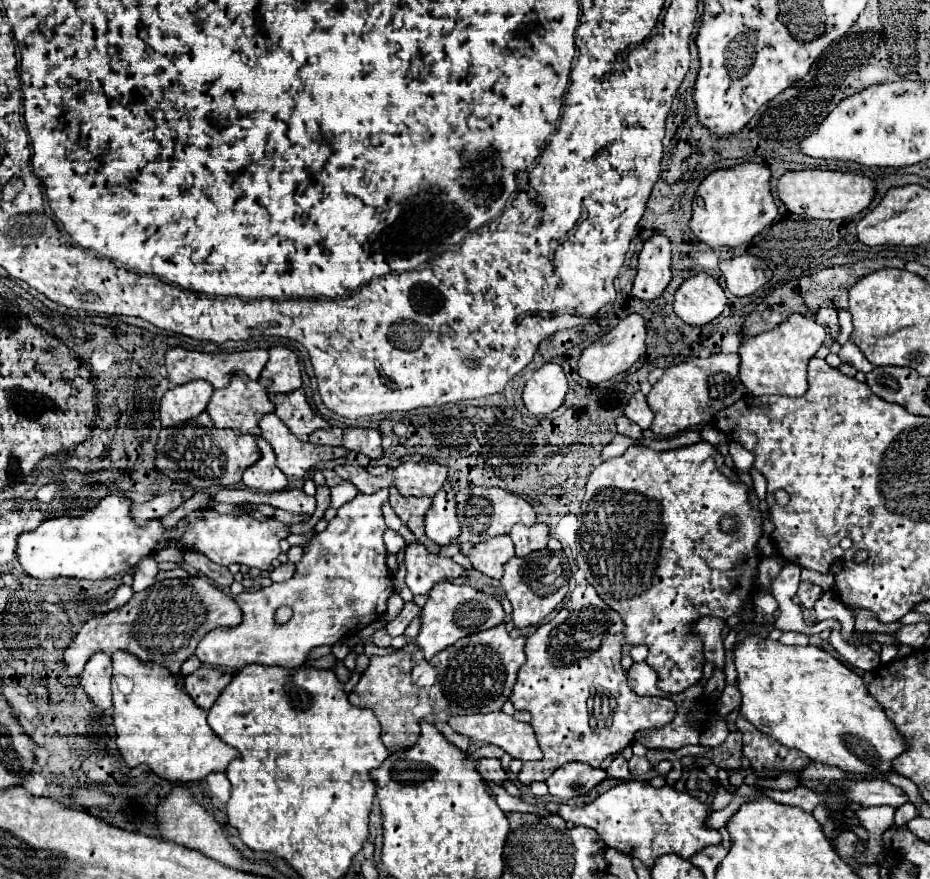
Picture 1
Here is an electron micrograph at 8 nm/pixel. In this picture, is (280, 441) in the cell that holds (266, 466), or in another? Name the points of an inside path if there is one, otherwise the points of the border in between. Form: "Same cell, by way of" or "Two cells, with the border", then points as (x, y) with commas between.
Two cells, with the border (259, 437), (266, 439), (270, 443), (270, 446), (274, 449), (276, 464), (278, 465), (278, 468), (288, 477)

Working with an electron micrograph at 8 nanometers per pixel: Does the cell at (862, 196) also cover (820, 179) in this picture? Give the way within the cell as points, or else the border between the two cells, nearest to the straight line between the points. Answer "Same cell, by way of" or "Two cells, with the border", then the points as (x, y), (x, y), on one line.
Same cell, by way of (841, 194)

